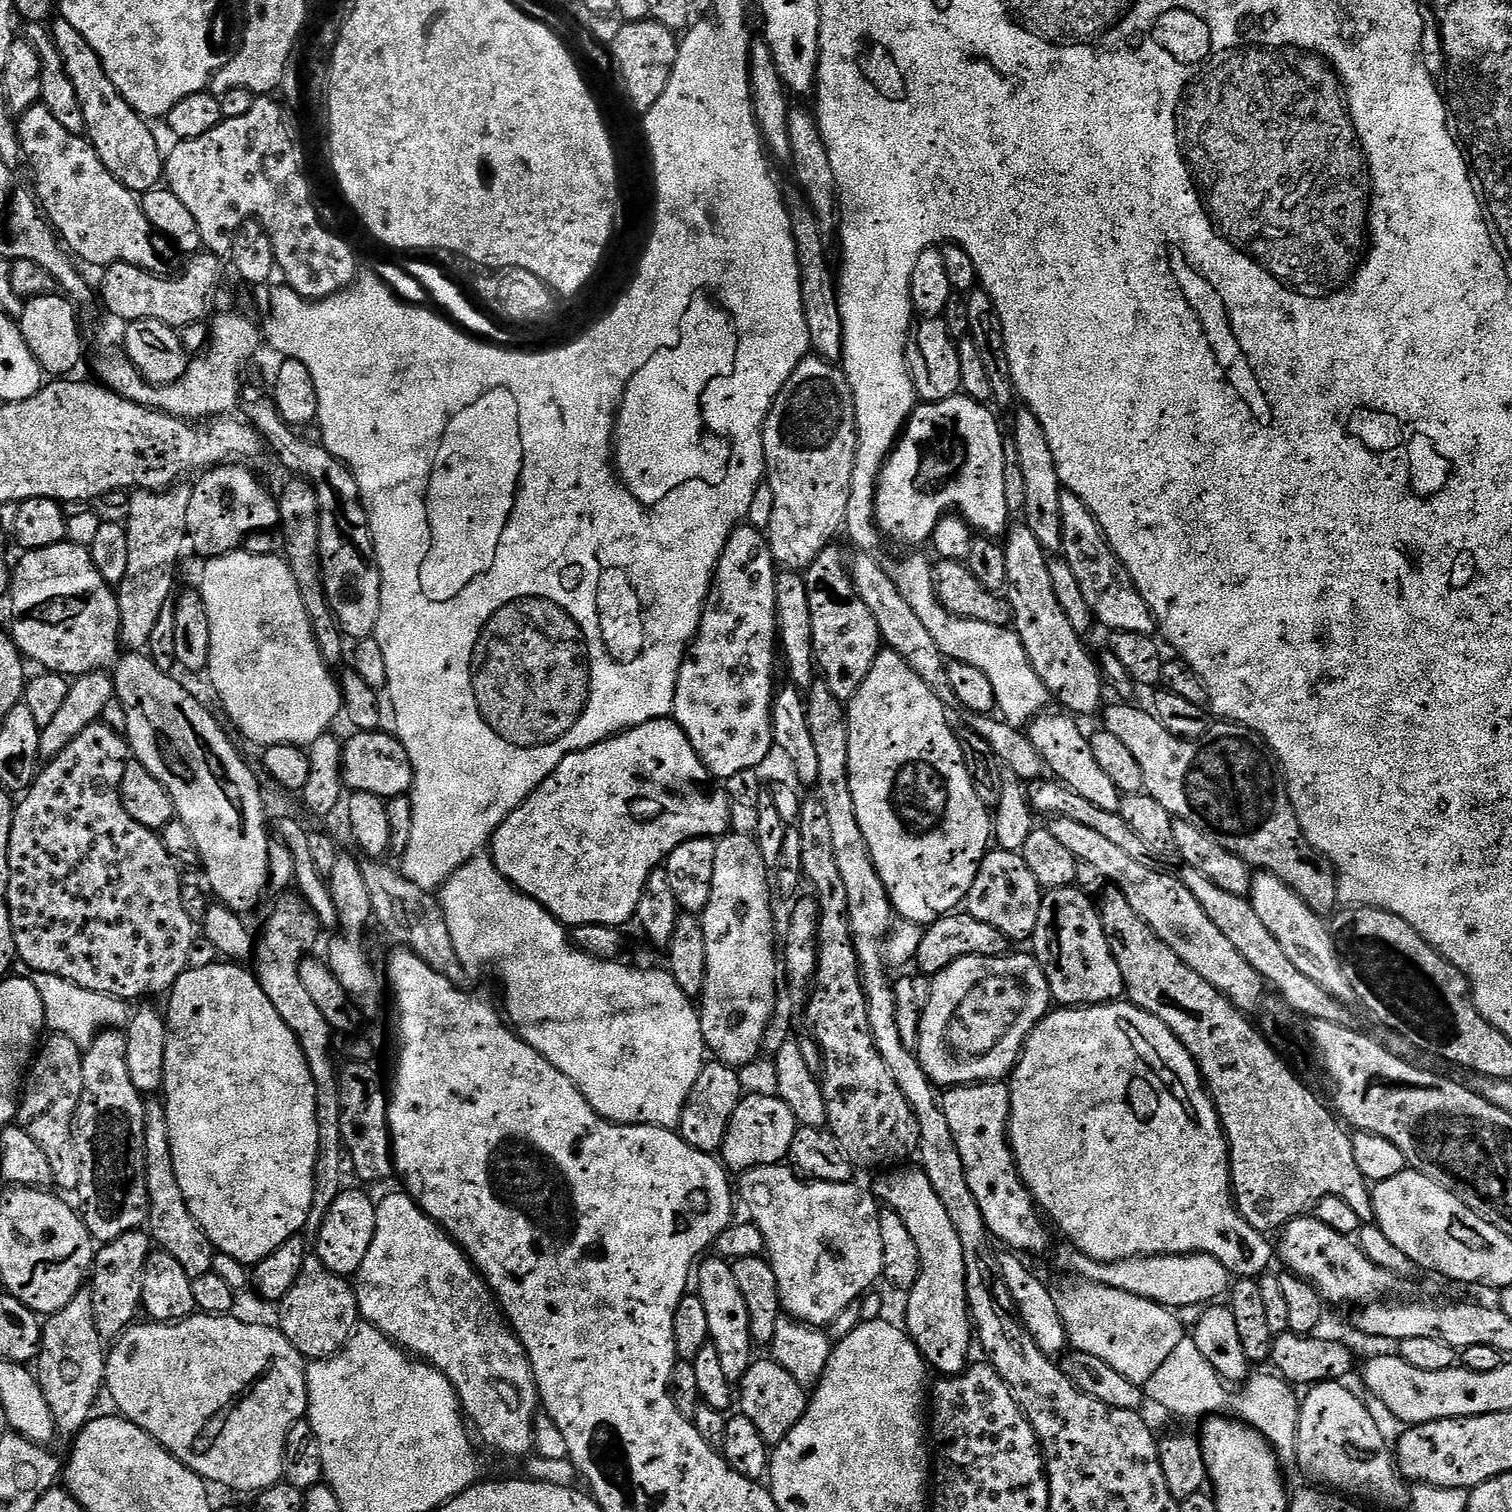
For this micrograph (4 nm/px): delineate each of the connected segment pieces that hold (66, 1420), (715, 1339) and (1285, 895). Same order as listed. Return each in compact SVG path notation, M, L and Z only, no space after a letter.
M82 1290L74 1294L74 1298L70 1298L62 1310L43 1321L40 1354L34 1361L36 1381L42 1386L42 1394L46 1394L50 1414L61 1437L75 1438L93 1419L92 1407L100 1392L102 1396L107 1365L106 1344L98 1334L98 1326L94 1326L92 1293Z
M719 1258L711 1259L705 1259L698 1268L698 1294L702 1298L702 1306L706 1306L706 1319L710 1321L708 1339L718 1350L718 1358L722 1362L726 1378L739 1382L754 1359L754 1341L752 1331L748 1328L750 1314L746 1310L746 1298L742 1298L742 1290L738 1290L738 1282L734 1282L731 1263Z
M1257 871L1252 877L1252 891L1250 899L1258 918L1262 918L1262 926L1278 938L1282 950L1286 950L1290 962L1302 970L1302 974L1318 982L1324 990L1341 998L1353 995L1352 983L1348 980L1348 973L1344 967L1338 944L1332 941L1328 933L1325 917L1318 915L1313 908L1306 906L1306 902L1294 889L1286 886L1282 878L1278 878L1270 872Z

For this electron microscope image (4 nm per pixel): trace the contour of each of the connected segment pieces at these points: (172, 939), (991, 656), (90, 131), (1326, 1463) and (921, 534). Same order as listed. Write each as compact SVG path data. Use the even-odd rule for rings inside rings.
M102 722L86 726L62 754L47 761L39 769L36 781L28 787L28 791L19 797L14 814L14 826L10 830L10 890L8 905L10 906L10 922L14 926L14 942L19 963L30 966L35 972L50 974L58 978L66 978L66 982L74 982L74 986L82 986L86 990L94 990L98 994L113 996L125 1002L143 1001L154 998L159 992L167 993L172 984L183 972L189 971L188 959L192 956L192 939L198 932L192 929L192 916L184 909L184 896L180 893L180 872L172 855L160 841L153 829L142 826L142 822L134 822L130 814L126 814L126 806L122 806L120 783L130 759L128 741L123 735Z
M912 556L909 560L900 560L891 566L890 573L906 602L929 630L941 654L949 661L958 664L978 666L978 670L982 670L982 674L990 678L990 684L994 686L996 694L996 707L1005 723L1011 724L1013 728L1023 729L1049 707L1048 687L1034 670L1020 641L1020 635L1015 630L999 624L964 620L948 612L936 594L933 561L928 561L924 556Z
M62 18L53 19L50 31L58 54L62 56L65 71L72 79L74 90L80 99L88 143L92 145L98 158L102 158L106 170L110 170L110 174L118 178L122 186L137 194L151 192L166 176L166 156L163 151L160 153L160 144L148 125L151 123L139 116L130 102L126 102L126 98L122 98L114 82L110 82L106 70L100 65L94 46L90 46L90 42L86 42L86 38L82 38L82 34L78 34L78 30L70 26L70 22Z
M1325 1382L1311 1385L1305 1391L1308 1393L1303 1393L1296 1439L1298 1464L1304 1467L1304 1472L1310 1479L1317 1480L1312 1482L1327 1486L1345 1497L1359 1498L1361 1501L1373 1500L1384 1508L1407 1509L1410 1504L1410 1488L1404 1477L1400 1475L1393 1445L1390 1440L1388 1444L1379 1422L1372 1417L1371 1410L1350 1389L1343 1388L1344 1386L1340 1382Z
M957 394L935 402L917 403L916 409L912 411L912 417L904 426L900 439L896 441L896 447L892 449L892 453L885 460L884 469L880 472L880 479L876 485L876 521L879 531L881 528L886 535L893 536L900 544L925 543L927 545L931 541L934 530L940 520L944 516L955 513L958 510L959 515L964 517L977 533L993 538L1003 537L1007 533L1010 527L1010 515L1006 504L1006 466L1004 465L1004 442L1006 436L1005 433L1000 433L1000 424L996 421L995 414L988 407L987 403L974 400L967 394Z

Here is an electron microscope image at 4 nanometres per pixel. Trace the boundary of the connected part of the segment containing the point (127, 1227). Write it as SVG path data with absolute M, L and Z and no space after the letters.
M105 1030L91 1044L87 1045L84 1052L84 1061L82 1062L84 1089L82 1090L82 1098L78 1102L76 1121L72 1123L72 1138L76 1141L76 1153L80 1163L80 1186L78 1189L80 1204L78 1203L78 1211L80 1217L84 1220L84 1225L88 1227L89 1234L97 1242L107 1242L114 1238L122 1238L122 1234L141 1231L148 1224L146 1154L144 1153L144 1110L146 1100L141 1092L136 1090L133 1083L130 1082L129 1067L126 1066L126 1050L127 1038L125 1033L120 1030Z

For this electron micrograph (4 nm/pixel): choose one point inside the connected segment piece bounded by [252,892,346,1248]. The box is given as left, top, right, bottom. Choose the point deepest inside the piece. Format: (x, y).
(292, 930)

